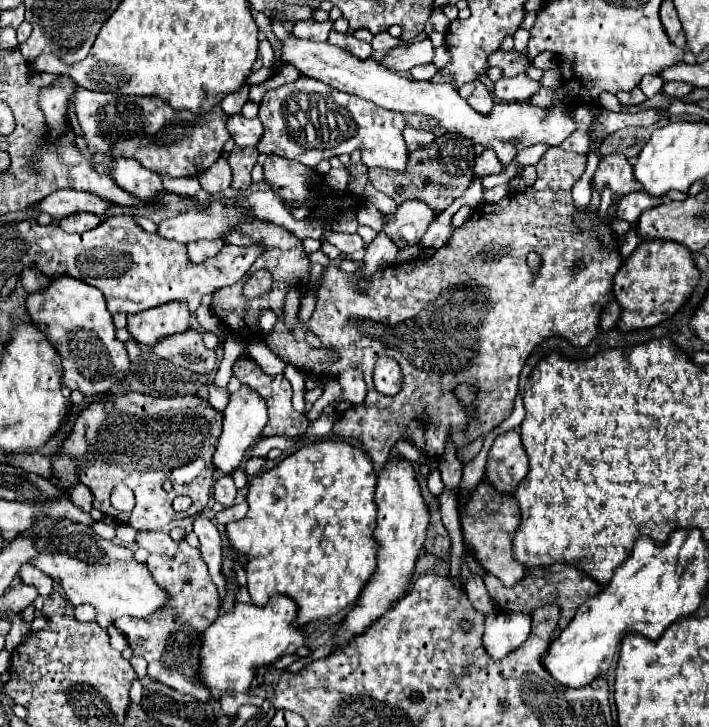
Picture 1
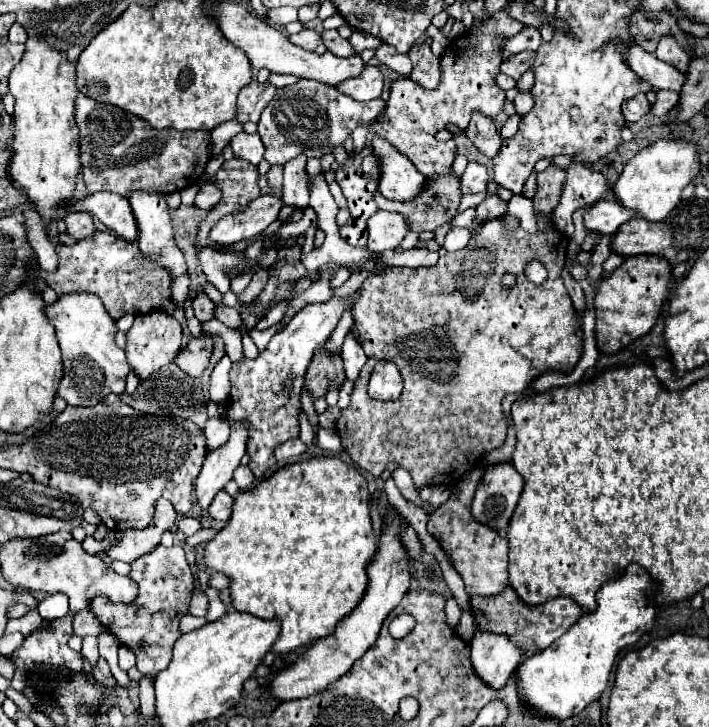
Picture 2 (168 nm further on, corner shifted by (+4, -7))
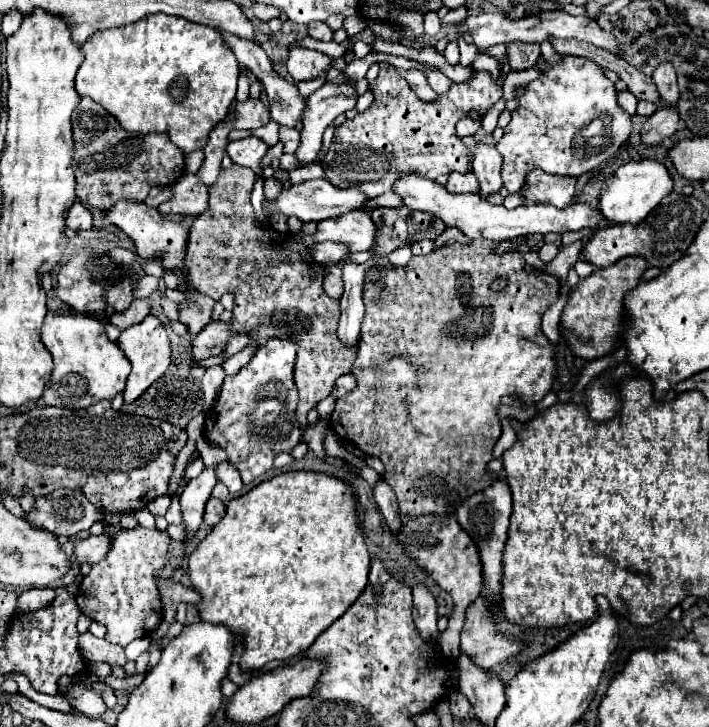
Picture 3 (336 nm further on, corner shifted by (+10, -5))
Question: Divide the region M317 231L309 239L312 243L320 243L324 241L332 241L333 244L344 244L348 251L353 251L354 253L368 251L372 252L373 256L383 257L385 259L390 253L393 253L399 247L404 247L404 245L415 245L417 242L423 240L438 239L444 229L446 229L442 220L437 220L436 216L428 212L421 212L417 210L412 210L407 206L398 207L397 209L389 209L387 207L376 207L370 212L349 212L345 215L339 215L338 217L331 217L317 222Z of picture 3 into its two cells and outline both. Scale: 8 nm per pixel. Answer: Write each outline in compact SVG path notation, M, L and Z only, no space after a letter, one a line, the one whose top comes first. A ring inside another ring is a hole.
M407 206L389 209L376 207L369 212L376 227L376 237L370 251L385 259L399 247L415 245L423 240L438 239L444 229L442 220L428 212L412 210Z
M349 212L317 222L317 231L309 239L312 243L332 241L344 244L354 253L368 251L376 237L376 227L369 212Z

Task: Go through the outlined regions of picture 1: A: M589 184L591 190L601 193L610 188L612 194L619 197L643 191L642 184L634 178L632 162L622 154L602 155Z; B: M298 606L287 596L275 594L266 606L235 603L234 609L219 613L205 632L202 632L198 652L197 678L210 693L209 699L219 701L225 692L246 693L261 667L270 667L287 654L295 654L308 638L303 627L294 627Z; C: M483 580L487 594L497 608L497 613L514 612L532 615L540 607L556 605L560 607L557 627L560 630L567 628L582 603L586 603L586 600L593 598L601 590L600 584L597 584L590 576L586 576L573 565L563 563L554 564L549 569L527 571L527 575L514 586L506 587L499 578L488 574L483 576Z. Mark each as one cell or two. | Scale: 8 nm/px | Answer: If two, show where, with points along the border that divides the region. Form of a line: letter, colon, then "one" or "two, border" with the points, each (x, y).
A: one
B: one
C: one

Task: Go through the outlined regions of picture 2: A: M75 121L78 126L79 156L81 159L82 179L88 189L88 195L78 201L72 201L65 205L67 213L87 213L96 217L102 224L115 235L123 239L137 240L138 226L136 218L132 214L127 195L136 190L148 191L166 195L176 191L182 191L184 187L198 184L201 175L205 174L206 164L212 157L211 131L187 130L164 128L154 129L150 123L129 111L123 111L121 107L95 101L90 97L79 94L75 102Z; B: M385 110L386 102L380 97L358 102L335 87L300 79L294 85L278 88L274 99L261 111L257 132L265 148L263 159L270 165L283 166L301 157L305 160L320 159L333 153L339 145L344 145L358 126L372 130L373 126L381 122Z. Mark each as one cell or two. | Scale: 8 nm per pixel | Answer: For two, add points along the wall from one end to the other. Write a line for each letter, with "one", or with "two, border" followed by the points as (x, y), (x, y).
A: two, border (88, 194), (96, 191), (108, 191), (126, 197)
B: one

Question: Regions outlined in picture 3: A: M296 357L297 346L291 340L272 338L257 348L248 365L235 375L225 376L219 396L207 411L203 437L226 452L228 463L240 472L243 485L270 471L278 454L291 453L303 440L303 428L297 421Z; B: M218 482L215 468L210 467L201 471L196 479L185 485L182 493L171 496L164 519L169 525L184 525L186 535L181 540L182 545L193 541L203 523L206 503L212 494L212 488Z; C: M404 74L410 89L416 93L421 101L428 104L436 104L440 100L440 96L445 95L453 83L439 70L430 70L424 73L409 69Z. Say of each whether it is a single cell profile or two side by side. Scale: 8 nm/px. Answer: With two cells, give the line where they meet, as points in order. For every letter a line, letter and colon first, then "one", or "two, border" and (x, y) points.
A: one
B: two, border (180, 493), (178, 501), (181, 522)
C: two, border (425, 73), (427, 83), (439, 96)

